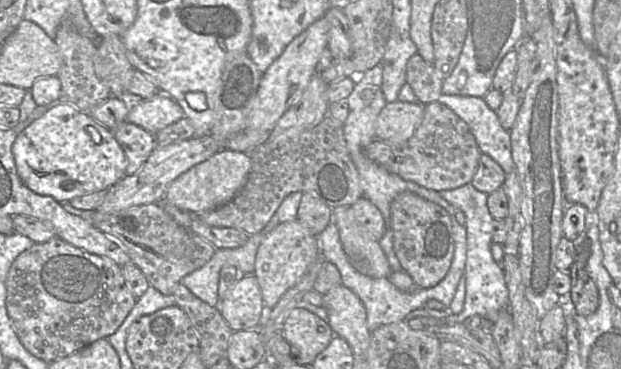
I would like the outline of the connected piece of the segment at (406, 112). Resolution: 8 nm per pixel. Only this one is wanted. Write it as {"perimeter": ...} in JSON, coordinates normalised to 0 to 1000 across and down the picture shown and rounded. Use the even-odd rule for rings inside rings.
{"perimeter":[[[638,271],[625,279],[605,325],[605,379],[646,390],[663,371],[676,339],[684,282]]]}

